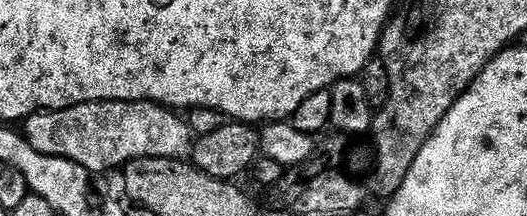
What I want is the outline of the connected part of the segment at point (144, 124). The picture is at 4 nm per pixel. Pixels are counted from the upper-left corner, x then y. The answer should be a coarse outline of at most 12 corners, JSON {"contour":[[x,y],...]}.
{"contour":[[154,102],[32,114],[37,152],[99,176],[186,159],[190,128]]}

